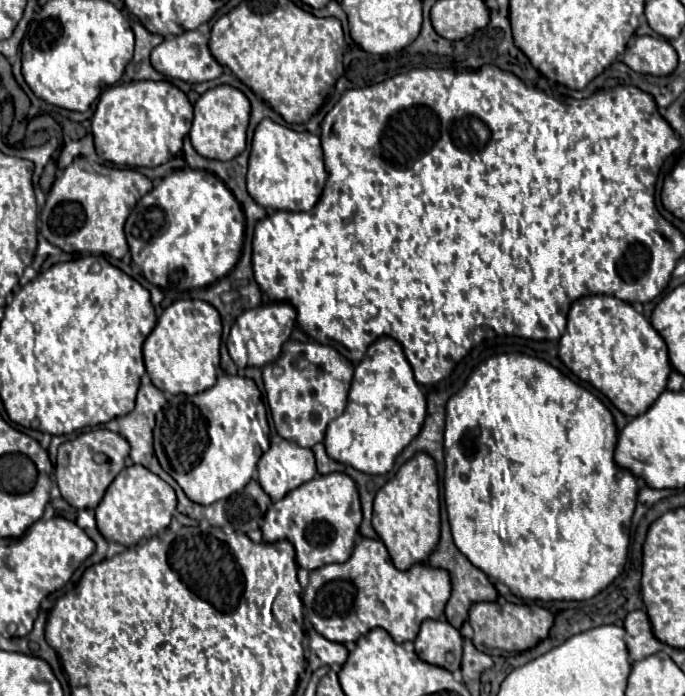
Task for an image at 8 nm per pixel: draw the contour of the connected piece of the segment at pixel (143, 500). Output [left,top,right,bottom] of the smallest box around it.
[96,466,176,546]

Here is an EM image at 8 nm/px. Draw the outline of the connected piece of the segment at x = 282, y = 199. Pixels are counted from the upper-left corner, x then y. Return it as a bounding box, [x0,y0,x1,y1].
[248,118,326,212]

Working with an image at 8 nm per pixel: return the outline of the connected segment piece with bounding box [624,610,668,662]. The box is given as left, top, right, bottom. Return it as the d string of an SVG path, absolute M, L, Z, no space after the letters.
M644 610L630 612L624 618L624 630L626 630L626 648L628 648L632 662L638 662L638 660L642 660L650 654L662 652L662 650L668 652L668 646L662 644L652 634L652 628L650 628L650 622L648 622L648 616Z

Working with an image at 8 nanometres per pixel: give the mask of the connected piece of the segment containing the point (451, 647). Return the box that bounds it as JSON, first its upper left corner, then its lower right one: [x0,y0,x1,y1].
[414,620,462,670]

